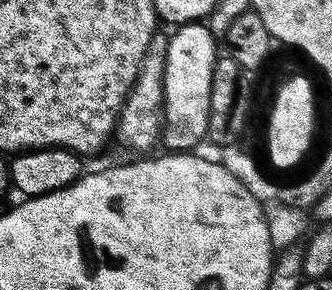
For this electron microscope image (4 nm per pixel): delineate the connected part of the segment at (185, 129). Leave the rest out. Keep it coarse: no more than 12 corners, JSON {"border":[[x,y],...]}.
{"border":[[204,22],[170,35],[162,144],[176,154],[208,135],[218,49]]}

